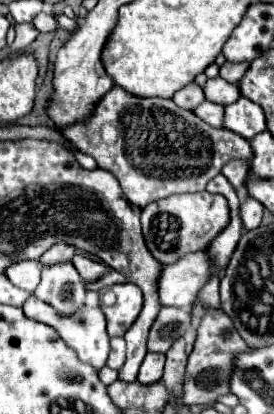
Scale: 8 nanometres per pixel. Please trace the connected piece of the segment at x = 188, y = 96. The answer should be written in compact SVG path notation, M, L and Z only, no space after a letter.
M188 83L184 89L180 89L180 91L172 97L172 101L174 101L178 107L194 109L194 107L198 107L200 103L204 103L206 97L204 97L202 87L198 87L196 83Z

